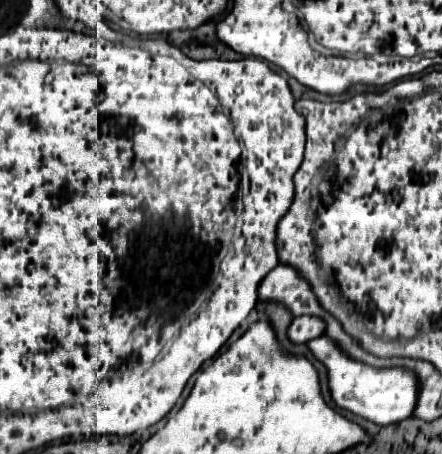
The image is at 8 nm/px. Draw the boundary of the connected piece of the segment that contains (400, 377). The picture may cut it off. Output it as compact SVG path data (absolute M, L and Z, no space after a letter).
M319 336L311 342L307 342L311 354L327 368L327 380L329 380L329 392L333 402L349 410L377 426L383 424L395 424L399 420L405 420L413 414L415 402L417 402L417 378L411 370L405 368L371 368L361 362L355 362L347 358L327 336Z

